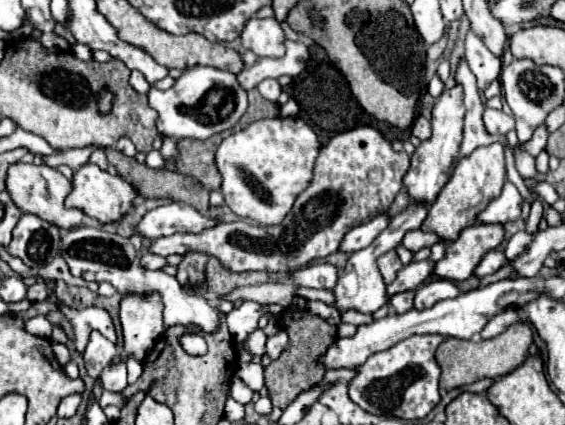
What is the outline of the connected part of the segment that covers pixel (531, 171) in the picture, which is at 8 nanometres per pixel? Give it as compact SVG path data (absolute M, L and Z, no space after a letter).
M518 145L512 149L514 151L514 159L516 159L516 169L524 179L534 179L536 177L536 167L534 167L534 157L528 155L524 149L520 149Z

